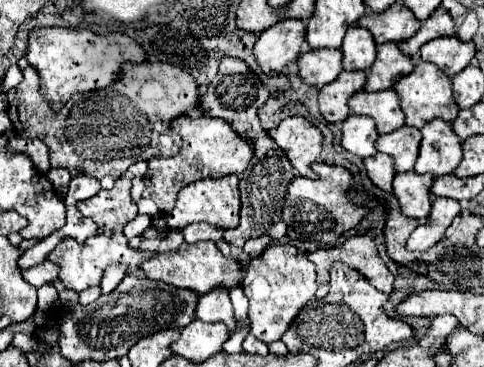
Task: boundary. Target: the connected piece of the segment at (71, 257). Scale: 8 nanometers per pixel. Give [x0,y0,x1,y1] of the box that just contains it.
[49,176,149,292]

